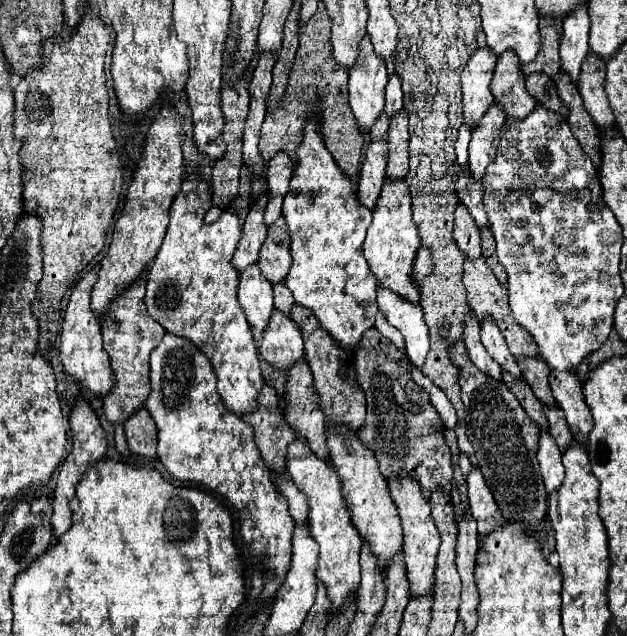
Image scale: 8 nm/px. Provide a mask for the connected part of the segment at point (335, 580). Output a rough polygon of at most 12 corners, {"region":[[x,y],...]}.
{"region":[[304,438],[286,468],[308,496],[316,578],[332,610],[360,586],[360,534],[342,480]]}

